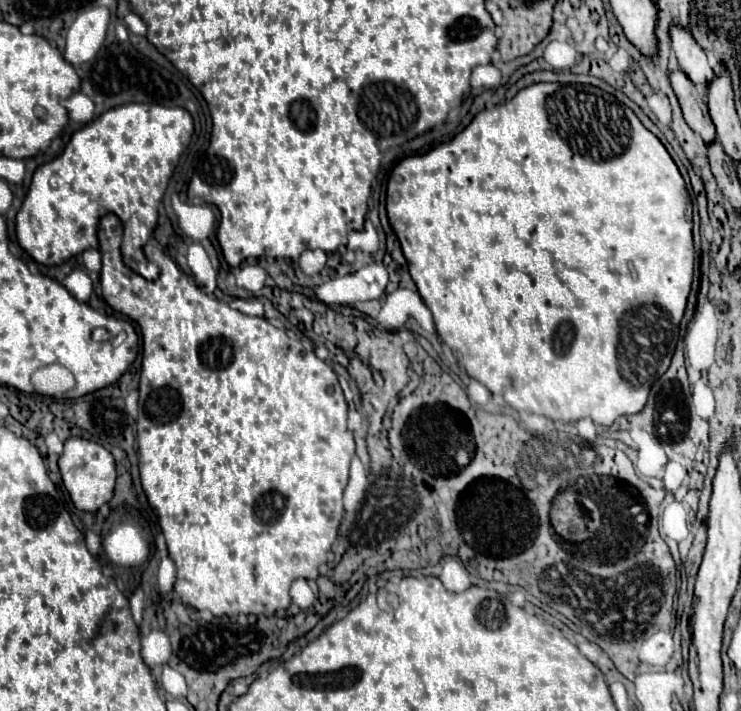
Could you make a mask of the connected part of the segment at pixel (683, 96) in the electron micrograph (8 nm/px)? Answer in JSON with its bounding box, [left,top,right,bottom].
[670,71,716,145]

